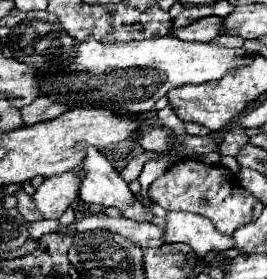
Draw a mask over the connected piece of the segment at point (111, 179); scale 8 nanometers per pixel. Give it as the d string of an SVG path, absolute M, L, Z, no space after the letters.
M84 145L88 157L82 167L88 171L82 179L80 201L82 203L98 203L102 207L116 207L122 217L132 221L150 221L154 213L136 199L136 195L128 189L128 183L120 177L120 173L112 167L112 163L90 145Z

